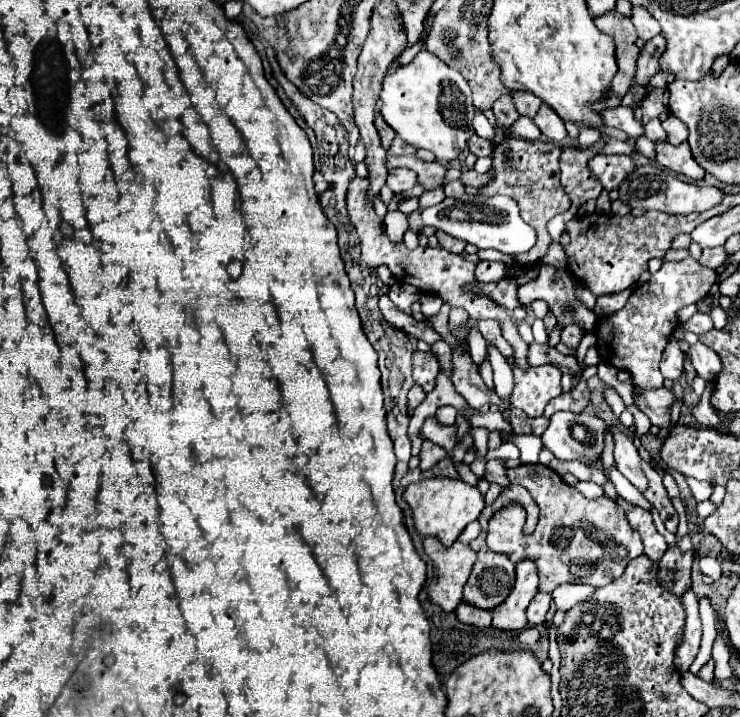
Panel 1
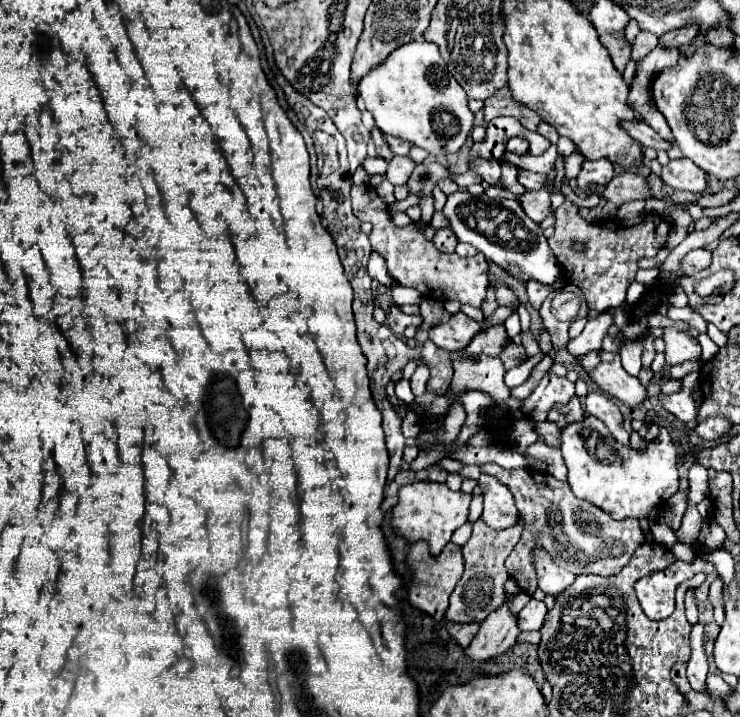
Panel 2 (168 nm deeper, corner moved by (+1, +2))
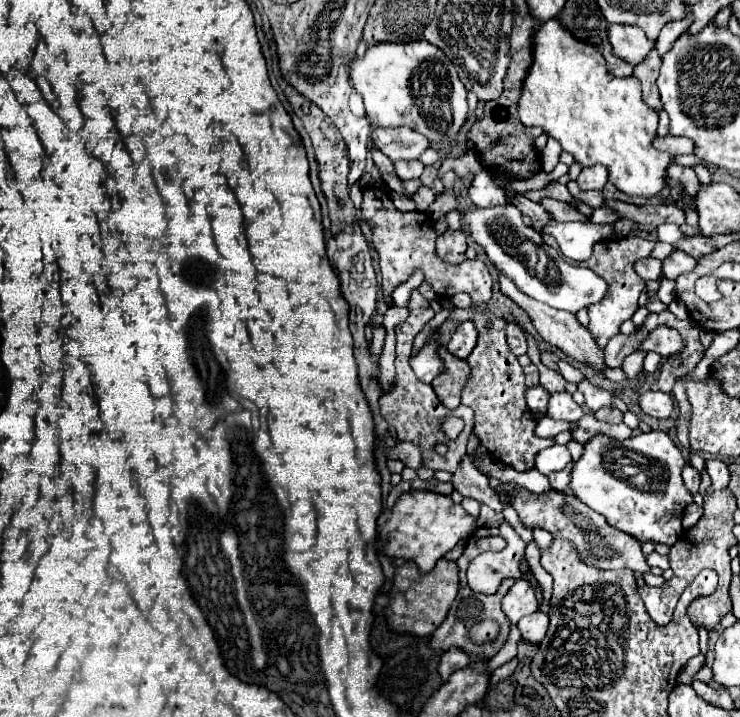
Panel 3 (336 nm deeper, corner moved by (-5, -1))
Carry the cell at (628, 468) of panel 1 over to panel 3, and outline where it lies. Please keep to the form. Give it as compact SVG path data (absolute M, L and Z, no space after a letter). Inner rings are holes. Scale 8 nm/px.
M583 381L583 383L579 385L579 391L585 395L585 405L587 405L587 409L589 409L591 413L599 411L601 407L613 407L613 399L615 399L615 397L613 397L609 391L591 385L589 381Z

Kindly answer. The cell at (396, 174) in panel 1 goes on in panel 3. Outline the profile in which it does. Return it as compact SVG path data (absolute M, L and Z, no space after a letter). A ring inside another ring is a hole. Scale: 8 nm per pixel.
M397 161L395 163L395 173L399 175L401 181L419 179L421 173L423 173L423 163L421 161Z

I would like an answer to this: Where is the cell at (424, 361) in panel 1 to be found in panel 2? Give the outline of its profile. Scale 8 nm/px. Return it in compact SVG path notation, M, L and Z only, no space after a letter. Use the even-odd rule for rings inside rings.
M427 340L421 348L421 360L427 362L427 366L431 368L431 378L427 384L427 390L445 396L451 384L451 376L453 376L453 366L451 366L451 356L447 350L435 346L431 340Z

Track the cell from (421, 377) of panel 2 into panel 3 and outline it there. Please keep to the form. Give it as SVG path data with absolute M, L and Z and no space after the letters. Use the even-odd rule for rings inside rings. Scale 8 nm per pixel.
M435 337L411 359L411 367L413 367L415 375L417 375L417 379L423 381L423 383L431 383L439 375L441 359L437 355Z

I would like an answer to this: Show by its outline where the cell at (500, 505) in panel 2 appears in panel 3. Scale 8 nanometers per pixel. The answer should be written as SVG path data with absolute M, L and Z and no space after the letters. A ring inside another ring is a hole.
M507 521L499 525L499 535L507 541L507 547L499 553L485 553L485 557L475 557L467 569L467 583L473 591L495 593L503 579L523 579L519 571L519 561L525 553L523 539Z

